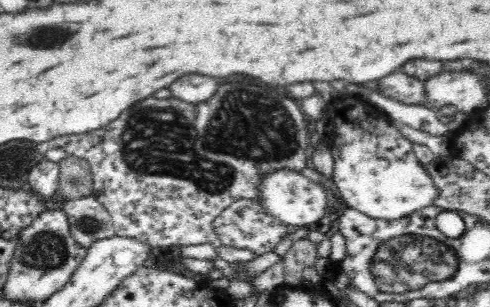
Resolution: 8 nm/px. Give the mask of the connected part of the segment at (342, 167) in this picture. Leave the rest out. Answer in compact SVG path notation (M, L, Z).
M374 108L366 112L366 120L349 119L349 121L350 140L342 140L338 148L332 148L334 168L331 177L347 206L359 210L370 218L380 220L406 218L420 208L432 206L434 200L438 198L438 187L425 166L417 159L413 143L400 133L398 125L374 116Z

